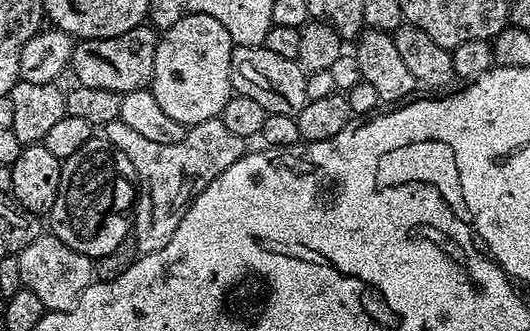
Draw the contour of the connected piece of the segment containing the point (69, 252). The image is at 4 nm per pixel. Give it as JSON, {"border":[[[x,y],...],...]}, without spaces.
{"border":[[[37,236],[25,250],[18,255],[20,261],[19,285],[25,290],[34,292],[38,300],[42,300],[45,311],[55,312],[69,310],[82,296],[85,288],[94,281],[94,262],[82,252],[74,252],[74,248],[66,248],[51,236]]]}

